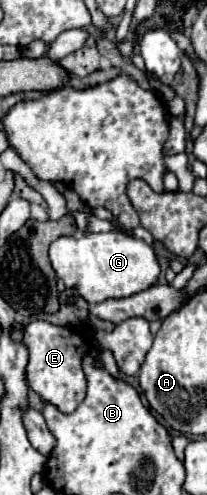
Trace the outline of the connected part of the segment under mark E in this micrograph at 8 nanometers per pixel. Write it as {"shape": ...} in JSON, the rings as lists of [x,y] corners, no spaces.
{"shape":[[[32,321],[24,327],[22,343],[28,349],[26,379],[44,401],[56,405],[62,413],[72,413],[86,395],[86,377],[82,371],[82,357],[90,349],[88,337],[70,327],[56,327],[46,321]]]}

